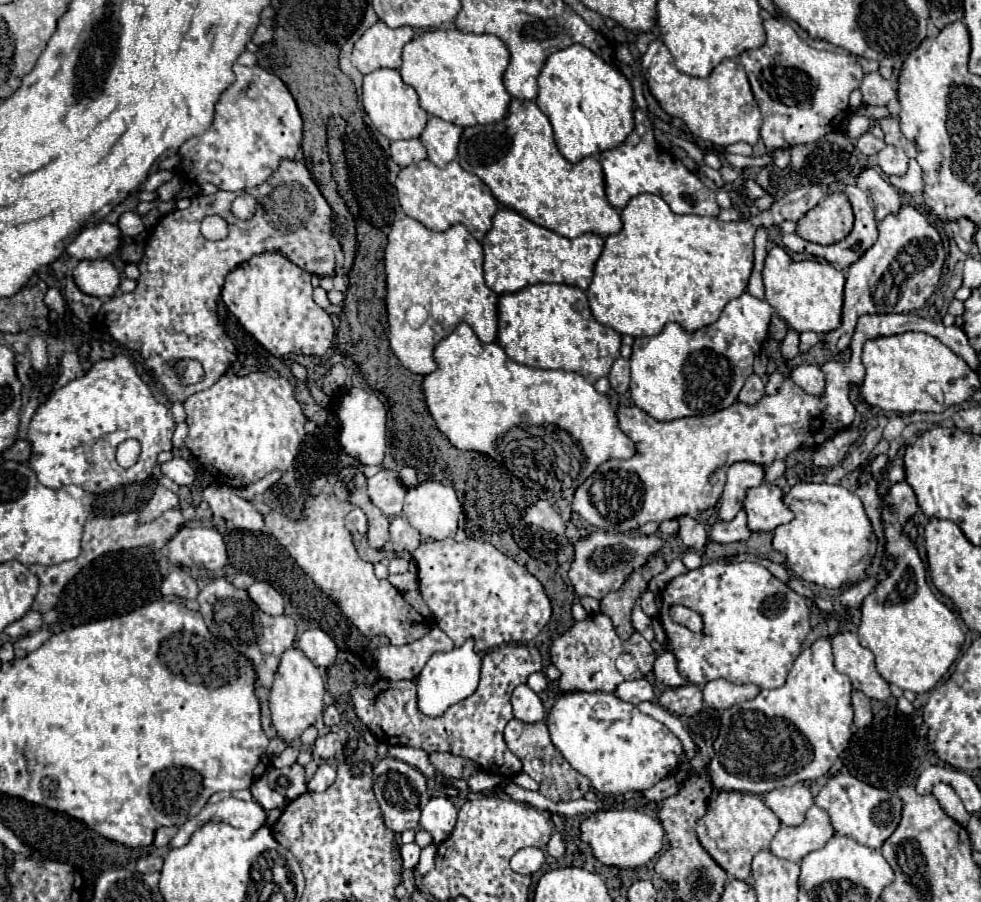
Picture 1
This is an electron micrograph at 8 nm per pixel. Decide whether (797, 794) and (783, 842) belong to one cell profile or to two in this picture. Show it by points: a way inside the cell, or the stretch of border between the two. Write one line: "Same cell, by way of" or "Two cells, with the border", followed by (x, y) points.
Two cells, with the border (781, 826), (801, 825), (803, 823), (803, 820), (805, 819), (808, 809), (815, 804)

